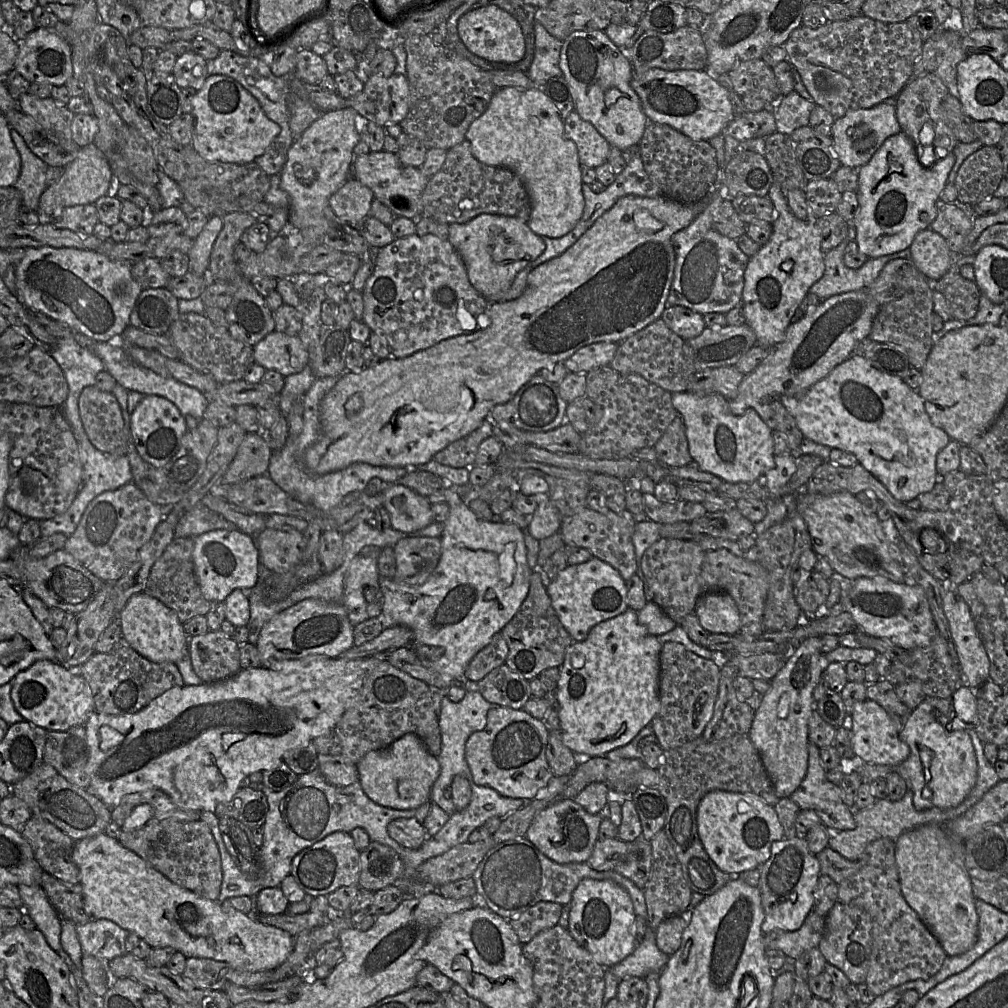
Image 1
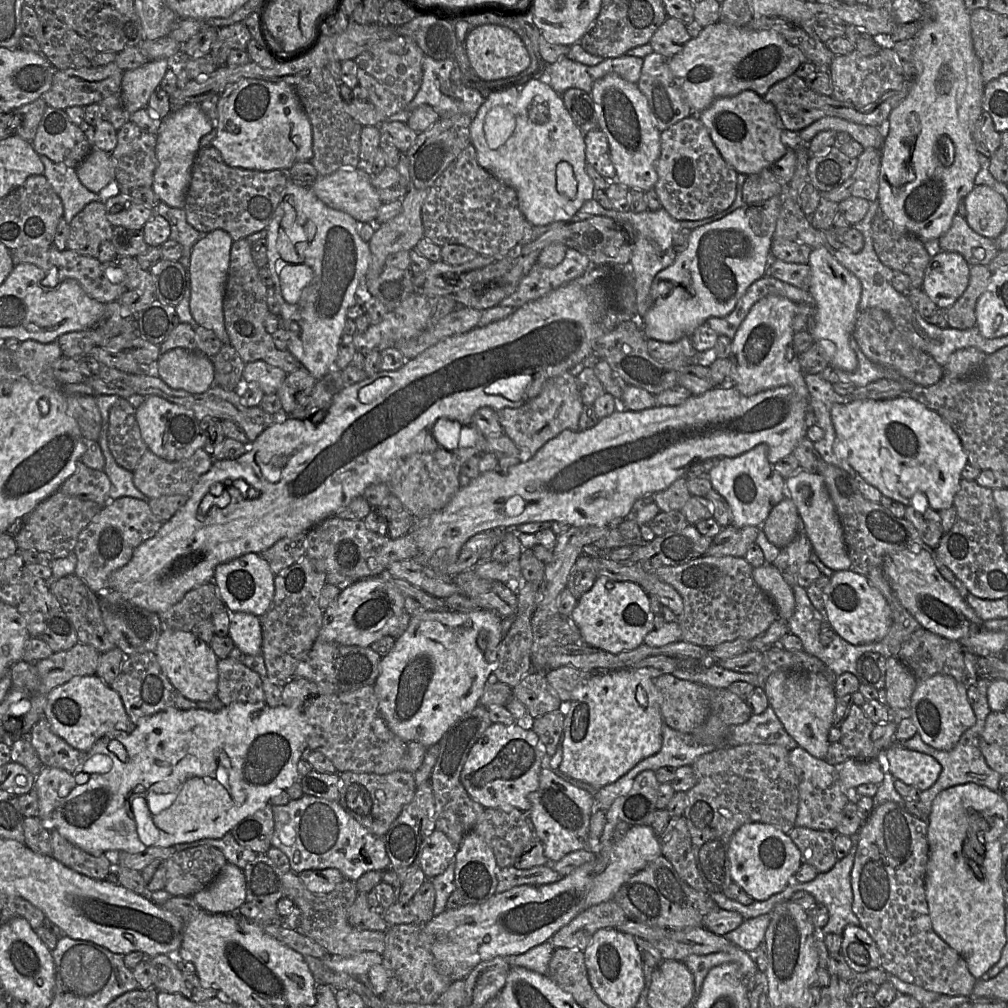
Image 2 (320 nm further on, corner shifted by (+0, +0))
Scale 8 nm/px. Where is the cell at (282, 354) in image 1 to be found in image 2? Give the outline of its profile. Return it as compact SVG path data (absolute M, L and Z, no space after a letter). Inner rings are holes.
M262 360L246 363L242 373L243 385L256 384L264 394L276 393L286 377L282 369Z

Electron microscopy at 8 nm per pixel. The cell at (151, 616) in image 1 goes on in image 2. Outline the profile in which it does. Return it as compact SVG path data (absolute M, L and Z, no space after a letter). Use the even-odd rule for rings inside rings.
M162 631L154 651L157 661L171 684L184 697L195 702L210 701L218 690L218 657L191 631Z

